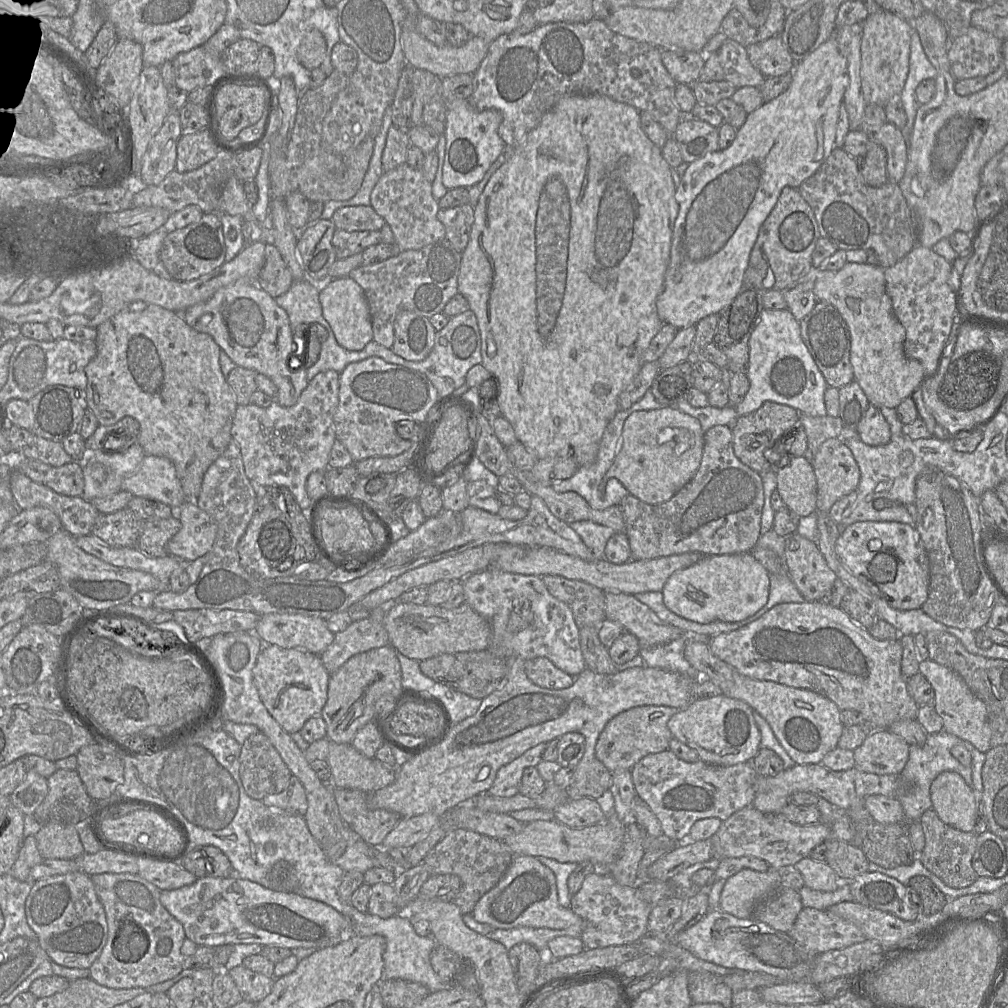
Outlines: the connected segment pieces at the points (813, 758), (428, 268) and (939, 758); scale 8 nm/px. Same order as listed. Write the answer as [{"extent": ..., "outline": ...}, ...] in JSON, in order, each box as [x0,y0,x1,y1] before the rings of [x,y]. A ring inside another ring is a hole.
[{"extent":[684,641,844,765],"outline":[[[687,641],[684,657],[697,674],[716,684],[722,695],[743,701],[757,711],[768,722],[795,765],[820,764],[837,747],[844,724],[841,721],[841,710],[830,699],[810,690],[746,677],[716,657],[705,641]]]},{"extent":[348,238,462,349],"outline":[[[444,238],[424,248],[399,251],[382,262],[361,265],[350,271],[348,277],[361,286],[369,306],[372,340],[392,349],[394,321],[402,310],[409,310],[429,319],[442,313],[447,302],[458,293],[461,262],[462,253]]]},{"extent":[887,730,985,821],"outline":[[[944,730],[927,736],[927,740],[923,746],[909,745],[909,757],[906,763],[905,768],[899,774],[900,777],[900,789],[898,796],[887,796],[895,797],[899,800],[902,808],[904,810],[906,819],[908,821],[919,821],[921,815],[928,809],[932,808],[931,796],[930,796],[930,787],[934,779],[944,771],[952,771],[958,773],[966,782],[968,786],[971,787],[973,784],[974,788],[977,791],[982,792],[983,790],[983,781],[982,781],[982,767],[985,762],[985,754],[980,752],[976,747],[974,747],[970,742],[960,739],[953,734],[947,733]],[[955,745],[963,745],[965,749],[970,753],[971,756],[971,768],[966,767],[961,764],[952,754],[951,748]]]}]

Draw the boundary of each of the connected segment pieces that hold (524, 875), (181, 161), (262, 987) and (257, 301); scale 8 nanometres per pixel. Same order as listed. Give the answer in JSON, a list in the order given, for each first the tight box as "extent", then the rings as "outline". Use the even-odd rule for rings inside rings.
[{"extent":[471,855,585,929],"outline":[[[515,855],[508,870],[490,891],[484,894],[475,905],[471,915],[493,929],[519,927],[551,929],[585,929],[584,920],[570,908],[560,905],[556,876],[551,869],[542,864],[537,857]]]},{"extent":[175,129,217,173],"outline":[[[206,129],[192,134],[182,134],[177,143],[175,170],[179,173],[200,168],[217,155]]]},{"extent":[228,965,275,1004],"outline":[[[243,965],[234,967],[228,973],[236,983],[242,999],[255,1004],[271,992],[275,982],[275,977],[267,977]]]},{"extent":[182,281,308,407],"outline":[[[236,281],[219,289],[210,299],[187,308],[182,315],[190,327],[209,334],[237,366],[270,378],[278,389],[278,404],[290,407],[297,403],[308,385],[308,379],[307,369],[303,365],[295,370],[288,365],[294,351],[289,316],[278,306],[275,298],[256,283]]]}]

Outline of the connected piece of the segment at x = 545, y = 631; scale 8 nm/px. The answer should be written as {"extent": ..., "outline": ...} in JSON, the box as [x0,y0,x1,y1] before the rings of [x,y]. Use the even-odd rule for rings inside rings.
{"extent":[462,569,586,677],"outline":[[[487,569],[467,576],[462,584],[465,603],[491,626],[490,647],[501,651],[506,658],[506,674],[508,657],[520,657],[524,661],[545,657],[572,677],[586,668],[572,610],[549,593],[542,577]]]}

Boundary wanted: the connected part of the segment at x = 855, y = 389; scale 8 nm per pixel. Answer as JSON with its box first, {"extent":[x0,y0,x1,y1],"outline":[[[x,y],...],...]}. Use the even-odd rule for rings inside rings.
{"extent":[839,380,870,430],"outline":[[[856,380],[839,388],[839,416],[844,424],[852,430],[858,430],[870,402]]]}

